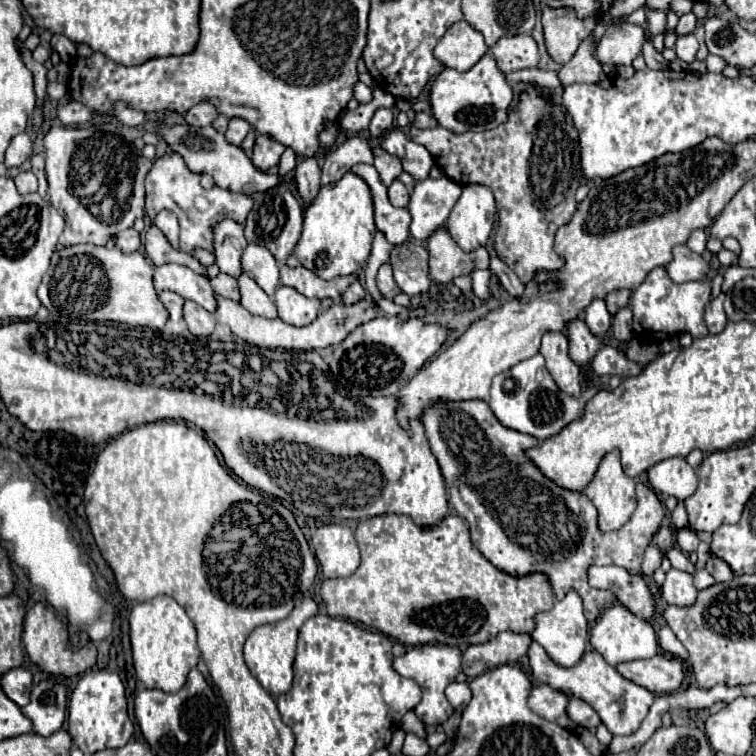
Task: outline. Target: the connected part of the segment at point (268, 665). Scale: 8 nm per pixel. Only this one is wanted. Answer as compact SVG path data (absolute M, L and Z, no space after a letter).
M305 597L301 605L297 605L287 619L281 619L277 623L269 625L259 625L253 629L245 643L245 663L251 671L251 675L273 695L281 695L291 689L293 683L293 661L295 661L295 651L297 651L297 637L301 625L317 613L317 603L311 597Z

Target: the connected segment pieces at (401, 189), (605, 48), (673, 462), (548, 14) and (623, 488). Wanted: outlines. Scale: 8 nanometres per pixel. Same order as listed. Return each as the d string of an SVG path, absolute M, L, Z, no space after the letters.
M393 181L389 187L389 201L393 207L407 207L409 205L409 193L401 181Z
M619 23L609 27L607 35L603 35L597 57L599 63L609 65L631 65L631 61L641 53L641 45L645 41L645 31L633 23Z
M671 457L647 471L651 487L661 495L687 499L697 489L697 473L683 457Z
M559 7L543 9L543 29L545 29L545 45L549 55L559 63L565 65L575 55L579 43L589 37L595 29L597 17L579 19L575 9Z
M619 451L607 453L593 481L583 491L599 511L599 529L621 529L633 515L635 499L635 481L627 477L619 463Z

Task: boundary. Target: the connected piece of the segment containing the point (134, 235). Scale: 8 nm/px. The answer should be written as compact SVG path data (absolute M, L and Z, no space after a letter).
M125 229L115 237L115 245L123 251L123 253L133 253L139 249L141 241L139 241L139 233L135 229Z

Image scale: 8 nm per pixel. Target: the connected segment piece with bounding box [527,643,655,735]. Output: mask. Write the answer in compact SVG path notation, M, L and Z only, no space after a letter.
M531 643L529 647L529 663L533 669L533 677L545 685L549 685L555 691L567 693L571 697L577 697L585 703L589 703L597 715L601 717L601 723L609 729L611 735L631 735L639 729L641 721L645 719L655 695L651 695L651 691L647 691L641 685L631 683L629 679L625 679L613 665L609 665L601 653L597 651L589 651L581 657L581 661L573 667L561 667L557 665L543 647L539 647L539 643Z

